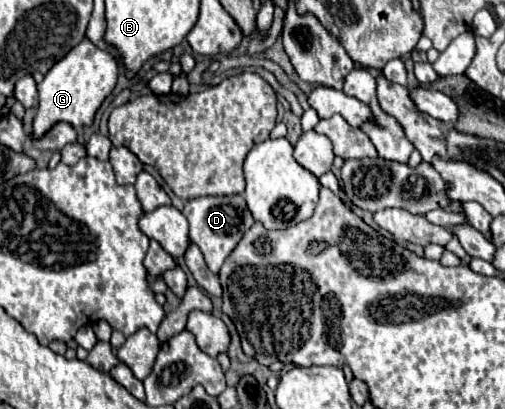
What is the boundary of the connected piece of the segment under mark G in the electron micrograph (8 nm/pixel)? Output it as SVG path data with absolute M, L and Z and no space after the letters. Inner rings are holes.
M83 39L77 47L73 47L61 61L57 61L43 81L37 85L39 89L39 109L33 119L31 139L41 139L53 125L65 121L75 127L89 127L95 119L97 109L103 99L113 91L117 81L117 61L111 53L95 47L89 39Z

